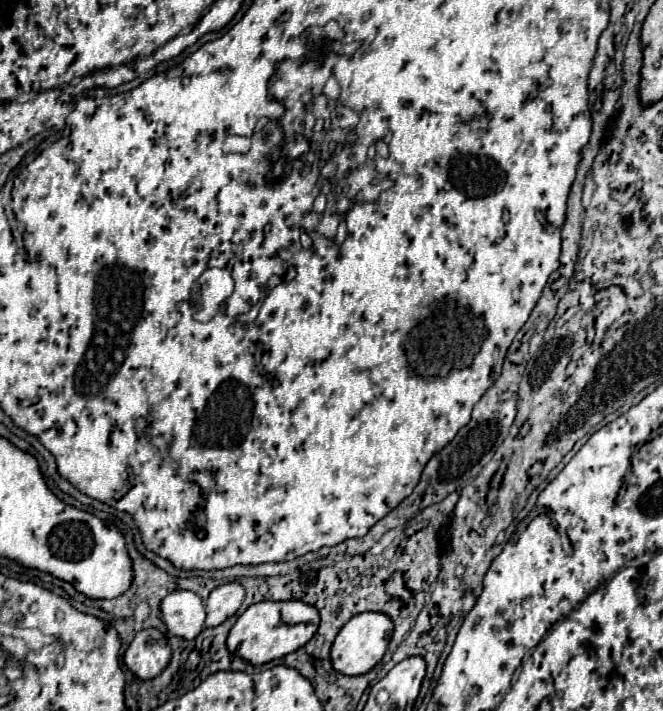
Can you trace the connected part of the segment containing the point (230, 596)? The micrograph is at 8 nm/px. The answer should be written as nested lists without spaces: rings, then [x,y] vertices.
[[[226,582],[210,592],[206,598],[206,626],[218,626],[226,618],[234,616],[244,602],[244,588],[238,582]]]

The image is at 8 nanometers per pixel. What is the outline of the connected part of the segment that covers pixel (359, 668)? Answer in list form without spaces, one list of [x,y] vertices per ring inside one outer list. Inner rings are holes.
[[[362,612],[362,614],[352,616],[344,624],[344,628],[340,630],[340,634],[336,636],[332,644],[330,658],[332,658],[334,670],[340,674],[348,674],[348,676],[370,672],[382,660],[388,648],[388,642],[392,638],[392,632],[394,632],[394,622],[382,612]]]

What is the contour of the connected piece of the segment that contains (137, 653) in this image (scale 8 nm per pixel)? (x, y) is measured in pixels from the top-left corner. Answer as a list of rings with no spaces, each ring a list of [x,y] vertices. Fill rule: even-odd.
[[[148,628],[140,630],[132,640],[124,654],[124,664],[138,678],[150,680],[156,678],[156,674],[160,674],[168,666],[170,656],[172,648],[166,636],[156,628]]]

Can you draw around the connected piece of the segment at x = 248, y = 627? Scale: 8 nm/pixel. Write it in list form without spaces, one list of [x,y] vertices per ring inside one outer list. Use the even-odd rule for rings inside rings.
[[[284,600],[284,602],[258,602],[252,604],[242,616],[238,616],[236,624],[228,634],[228,650],[248,660],[254,666],[262,666],[270,660],[282,658],[298,648],[302,648],[318,630],[320,614],[312,604],[302,600]]]

